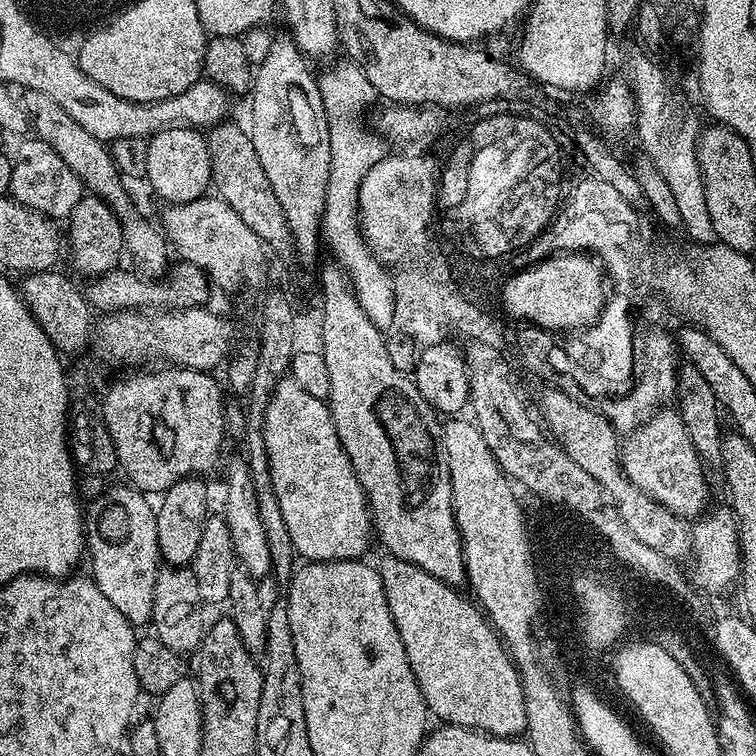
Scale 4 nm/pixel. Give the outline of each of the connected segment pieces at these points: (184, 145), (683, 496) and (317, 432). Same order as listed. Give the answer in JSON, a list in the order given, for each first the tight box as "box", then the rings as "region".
[{"box":[146,126,213,205],"region":[[[177,126],[155,132],[148,140],[146,162],[147,183],[152,183],[153,190],[169,205],[194,202],[213,187],[208,141],[205,133],[195,128]]]},{"box":[623,411,709,518],"region":[[[653,411],[651,418],[636,425],[623,441],[624,475],[676,516],[696,518],[709,507],[708,480],[704,477],[706,464],[701,460],[700,451],[694,446],[679,411],[666,411],[670,412]]]},{"box":[262,378,374,562],"region":[[[284,378],[273,390],[268,412],[262,417],[265,420],[266,452],[269,454],[274,494],[293,539],[295,555],[308,562],[361,559],[368,543],[374,540],[372,510],[368,507],[368,495],[362,490],[354,466],[338,438],[331,408],[323,399],[308,394],[293,378]]]}]

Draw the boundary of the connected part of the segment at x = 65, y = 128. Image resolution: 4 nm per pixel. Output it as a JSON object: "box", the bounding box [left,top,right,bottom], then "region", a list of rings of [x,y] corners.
{"box":[22,88,169,276],"region":[[[25,88],[22,92],[22,102],[28,109],[35,135],[42,141],[50,144],[62,157],[62,160],[74,170],[81,179],[83,187],[91,194],[99,197],[104,203],[111,206],[123,223],[124,245],[127,255],[132,256],[143,273],[150,276],[160,276],[165,273],[168,260],[169,245],[163,233],[150,226],[144,219],[136,216],[134,204],[124,186],[125,181],[117,170],[109,147],[101,140],[87,133],[64,107],[59,106],[54,98],[33,88]]]}

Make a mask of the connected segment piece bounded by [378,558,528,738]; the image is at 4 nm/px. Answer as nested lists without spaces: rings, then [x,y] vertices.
[[[388,558],[384,565],[379,565],[378,571],[382,578],[382,586],[386,590],[386,602],[390,606],[390,614],[394,614],[394,626],[398,626],[398,634],[402,638],[402,646],[406,646],[406,658],[410,658],[410,670],[414,670],[414,678],[422,690],[422,698],[426,702],[429,713],[436,716],[445,725],[454,728],[471,728],[478,732],[487,732],[490,736],[510,736],[520,738],[525,735],[528,727],[526,720],[526,702],[524,687],[520,681],[520,670],[512,663],[512,657],[507,647],[502,643],[501,637],[490,623],[487,615],[475,603],[473,605],[460,593],[459,587],[442,582],[430,574],[426,574],[417,564],[405,560]]]

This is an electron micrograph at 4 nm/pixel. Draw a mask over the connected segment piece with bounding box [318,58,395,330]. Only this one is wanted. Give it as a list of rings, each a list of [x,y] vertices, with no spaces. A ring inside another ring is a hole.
[[[344,58],[341,64],[319,73],[318,81],[325,114],[328,115],[330,130],[330,174],[326,186],[326,200],[323,219],[323,239],[332,243],[335,263],[343,268],[352,283],[362,310],[381,330],[388,330],[394,318],[395,290],[393,273],[383,260],[368,245],[360,227],[360,187],[362,178],[379,160],[384,159],[384,144],[364,125],[364,111],[378,100],[374,86],[366,78],[359,64]]]

